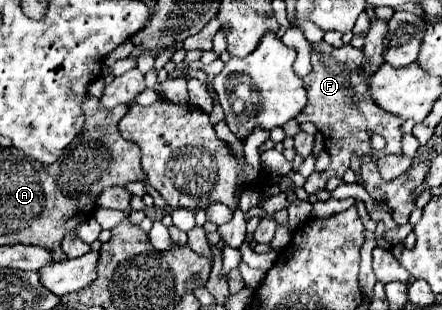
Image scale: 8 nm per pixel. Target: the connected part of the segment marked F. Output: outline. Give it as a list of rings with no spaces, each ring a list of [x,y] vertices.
[[[321,40],[319,44],[311,44],[313,70],[309,76],[303,78],[309,100],[295,120],[315,124],[315,128],[323,134],[323,144],[331,156],[331,164],[325,172],[313,172],[307,178],[305,190],[309,194],[317,194],[319,190],[323,190],[331,176],[343,178],[353,156],[371,154],[371,134],[381,134],[387,140],[387,148],[383,148],[383,154],[401,154],[403,120],[395,118],[395,114],[387,114],[385,110],[381,110],[381,106],[375,106],[369,94],[371,74],[363,74],[363,62],[363,50],[353,48],[351,44],[343,44],[341,48],[329,46],[325,40]]]

